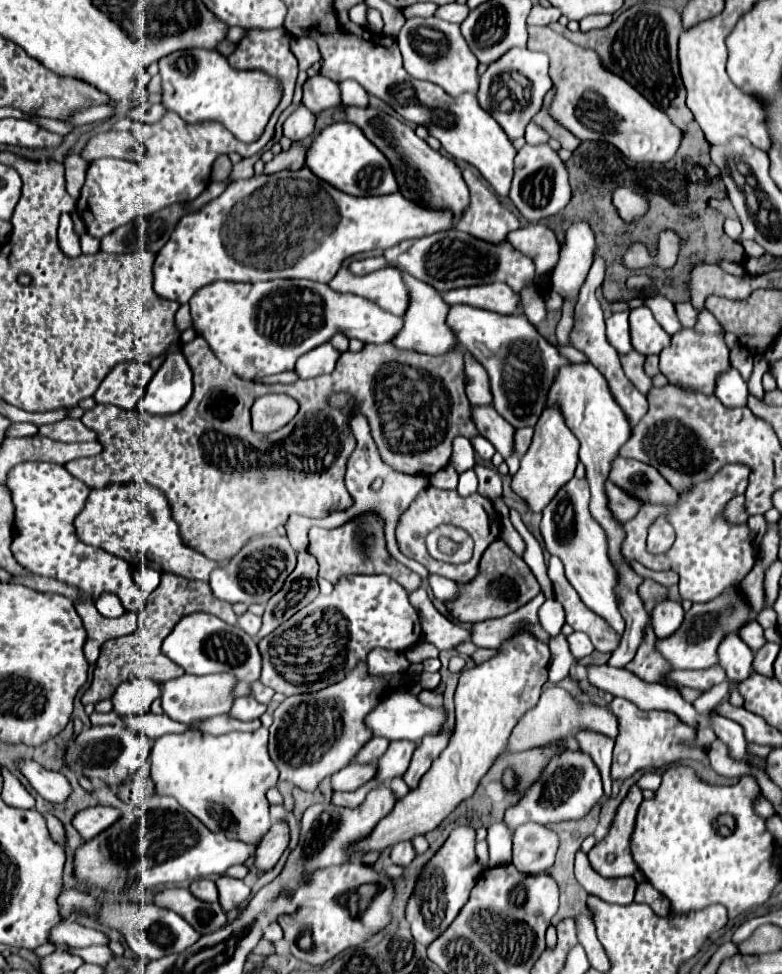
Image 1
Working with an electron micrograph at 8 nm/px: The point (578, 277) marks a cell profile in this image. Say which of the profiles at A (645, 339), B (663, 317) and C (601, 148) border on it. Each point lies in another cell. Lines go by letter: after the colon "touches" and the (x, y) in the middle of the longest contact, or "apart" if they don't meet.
A: apart
B: apart
C: touches (590, 227)

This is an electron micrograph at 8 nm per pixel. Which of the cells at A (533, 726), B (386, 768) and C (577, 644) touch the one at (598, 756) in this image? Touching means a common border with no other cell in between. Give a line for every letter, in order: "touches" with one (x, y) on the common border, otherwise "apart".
A: touches (595, 731)
B: apart
C: apart

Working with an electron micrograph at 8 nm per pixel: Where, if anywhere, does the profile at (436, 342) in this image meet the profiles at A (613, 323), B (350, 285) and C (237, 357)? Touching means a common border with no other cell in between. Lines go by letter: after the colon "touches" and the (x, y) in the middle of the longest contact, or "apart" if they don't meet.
A: apart
B: touches (408, 291)
C: touches (400, 329)

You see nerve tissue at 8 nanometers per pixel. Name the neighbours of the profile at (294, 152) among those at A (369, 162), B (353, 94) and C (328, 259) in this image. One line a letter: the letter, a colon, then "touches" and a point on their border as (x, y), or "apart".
A: touches (306, 155)
B: apart
C: touches (284, 169)

